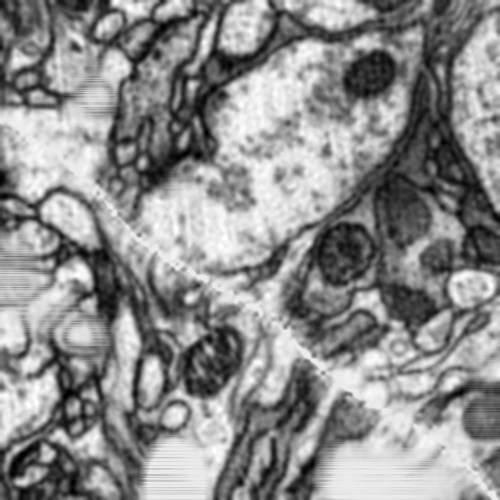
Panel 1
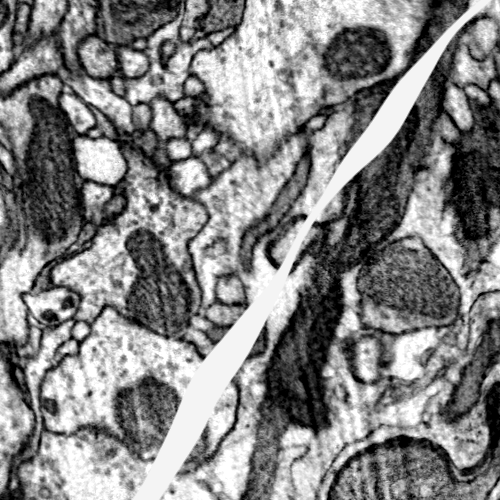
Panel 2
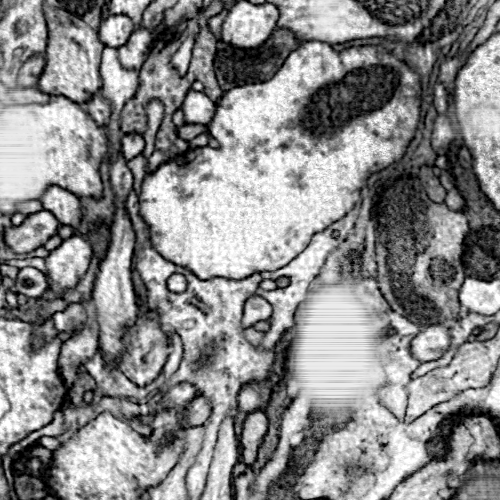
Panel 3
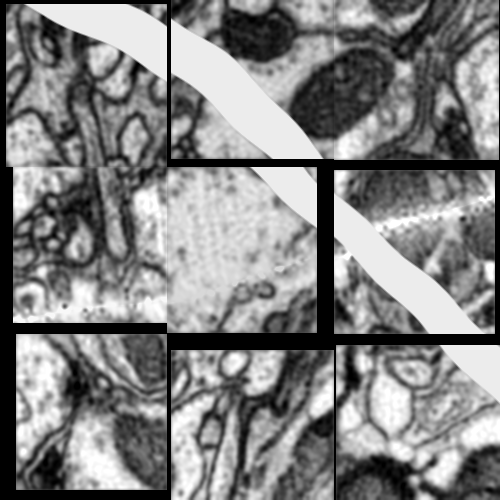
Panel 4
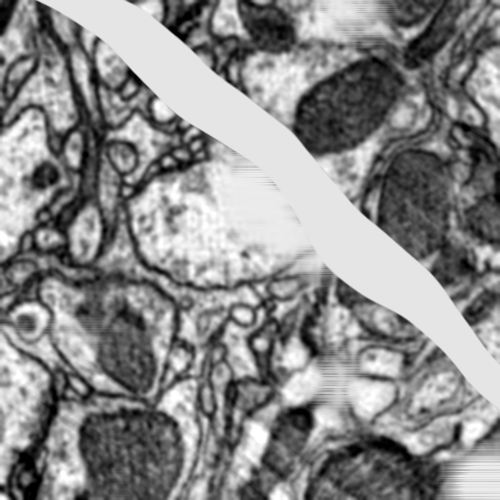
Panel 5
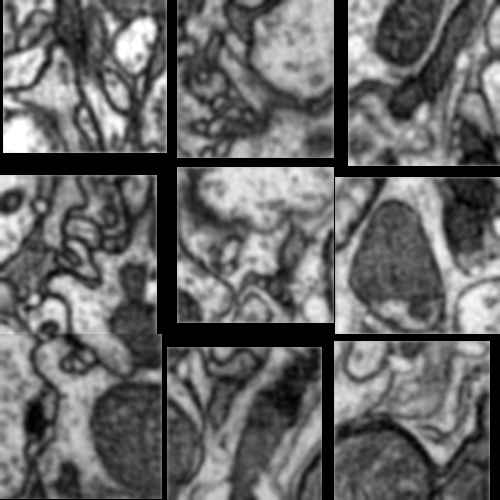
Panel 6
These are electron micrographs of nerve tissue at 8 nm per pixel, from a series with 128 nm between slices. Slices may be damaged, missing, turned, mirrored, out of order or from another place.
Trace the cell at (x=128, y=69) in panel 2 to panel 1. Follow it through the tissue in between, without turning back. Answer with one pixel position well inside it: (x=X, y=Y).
(x=108, y=27)

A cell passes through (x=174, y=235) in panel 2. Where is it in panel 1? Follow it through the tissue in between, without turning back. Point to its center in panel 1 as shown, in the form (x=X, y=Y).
(x=152, y=377)

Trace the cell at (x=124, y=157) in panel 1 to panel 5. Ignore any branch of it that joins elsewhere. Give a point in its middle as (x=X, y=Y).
(x=122, y=155)

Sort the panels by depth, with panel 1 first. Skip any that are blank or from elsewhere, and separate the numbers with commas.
1, 3, 4, 5, 6, 2

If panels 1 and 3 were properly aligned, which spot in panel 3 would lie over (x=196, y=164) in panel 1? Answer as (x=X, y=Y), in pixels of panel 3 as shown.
(x=203, y=169)

